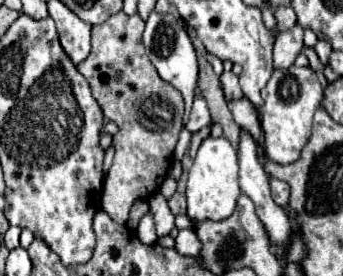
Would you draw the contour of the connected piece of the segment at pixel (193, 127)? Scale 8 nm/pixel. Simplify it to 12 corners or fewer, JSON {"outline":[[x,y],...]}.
{"outline":[[202,93],[194,97],[190,121],[190,133],[200,131],[210,123],[210,111]]}

